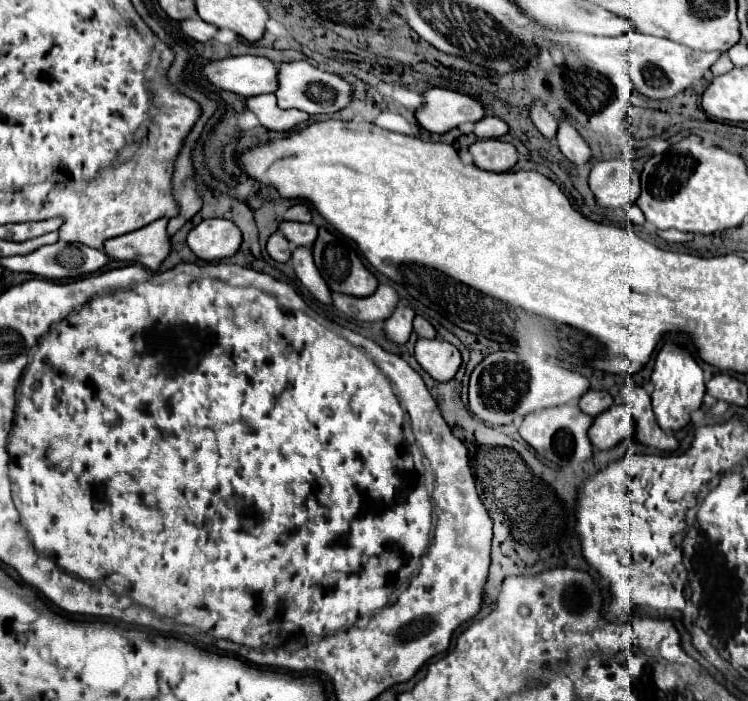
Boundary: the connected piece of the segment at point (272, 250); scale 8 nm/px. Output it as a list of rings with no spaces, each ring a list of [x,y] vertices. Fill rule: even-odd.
[[[279,232],[271,234],[271,238],[267,242],[267,252],[277,262],[289,262],[291,260],[291,244],[287,244],[287,240],[283,240],[283,236],[279,236]]]

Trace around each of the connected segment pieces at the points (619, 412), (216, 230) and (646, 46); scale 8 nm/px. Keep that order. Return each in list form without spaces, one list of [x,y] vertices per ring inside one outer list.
[[[613,404],[607,412],[601,412],[591,428],[589,428],[589,440],[599,450],[609,450],[617,446],[621,440],[629,436],[633,428],[633,416],[627,410],[625,404]]]
[[[203,220],[189,232],[187,244],[201,260],[221,260],[237,252],[241,244],[241,232],[235,224],[231,224],[231,220]]]
[[[647,34],[633,36],[633,44],[627,52],[629,56],[629,80],[641,94],[649,98],[669,98],[677,92],[683,92],[685,88],[691,88],[693,82],[701,80],[705,72],[709,72],[711,64],[721,56],[719,52],[699,52],[691,50],[687,46],[669,42],[665,38],[653,38]]]

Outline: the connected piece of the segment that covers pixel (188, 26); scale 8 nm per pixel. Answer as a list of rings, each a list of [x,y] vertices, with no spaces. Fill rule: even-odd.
[[[187,18],[179,26],[181,26],[181,32],[185,36],[189,36],[189,38],[193,38],[197,42],[207,42],[207,40],[211,40],[217,34],[217,28],[215,26],[203,22],[199,18]]]

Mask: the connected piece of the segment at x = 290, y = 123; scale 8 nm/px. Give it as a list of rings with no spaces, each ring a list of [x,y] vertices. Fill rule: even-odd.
[[[259,94],[245,100],[245,106],[259,118],[261,126],[275,132],[291,130],[293,126],[307,122],[309,116],[299,110],[281,110],[273,94]]]

